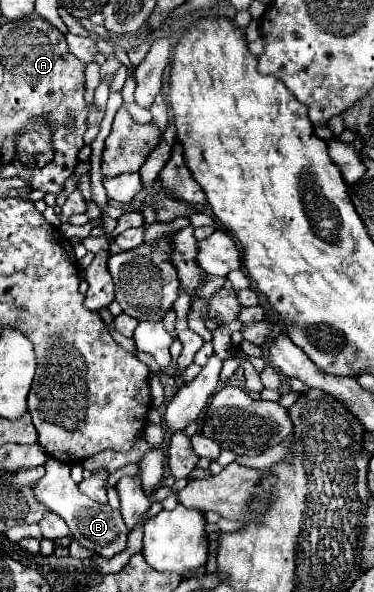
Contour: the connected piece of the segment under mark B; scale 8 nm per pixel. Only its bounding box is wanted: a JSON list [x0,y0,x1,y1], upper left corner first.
[34,458,128,558]

